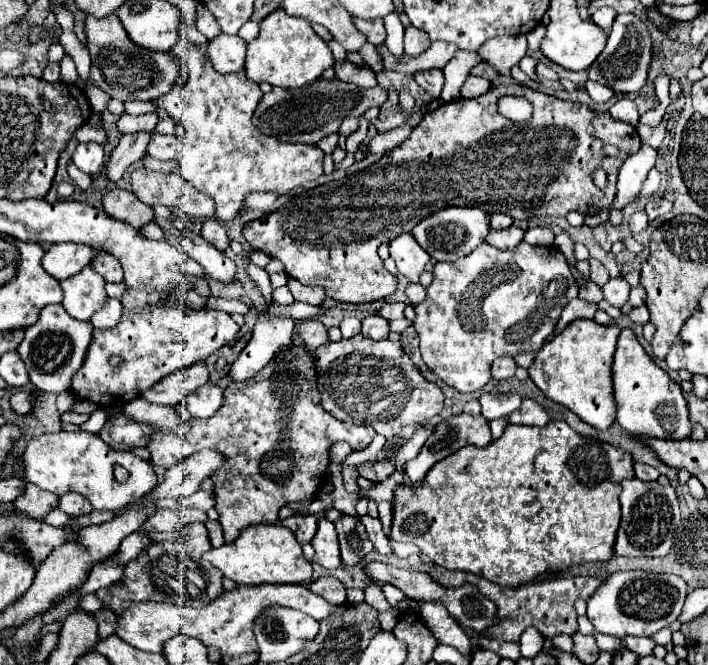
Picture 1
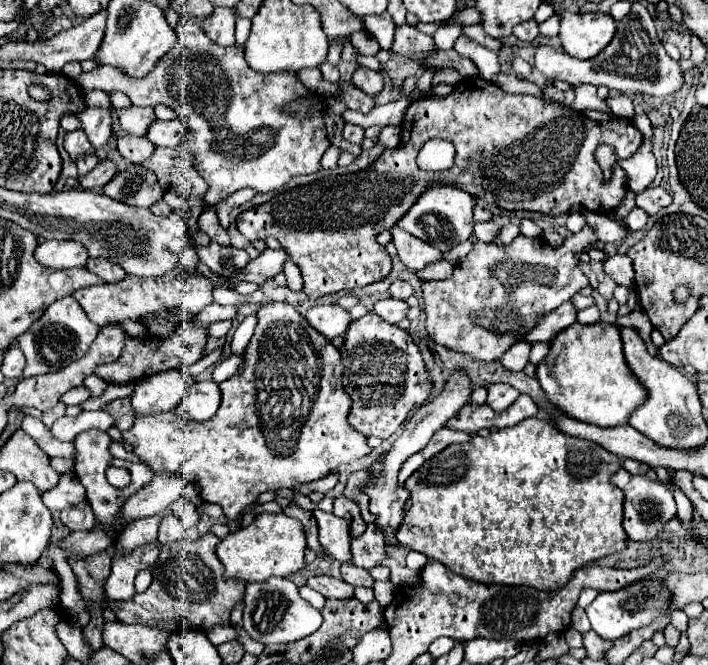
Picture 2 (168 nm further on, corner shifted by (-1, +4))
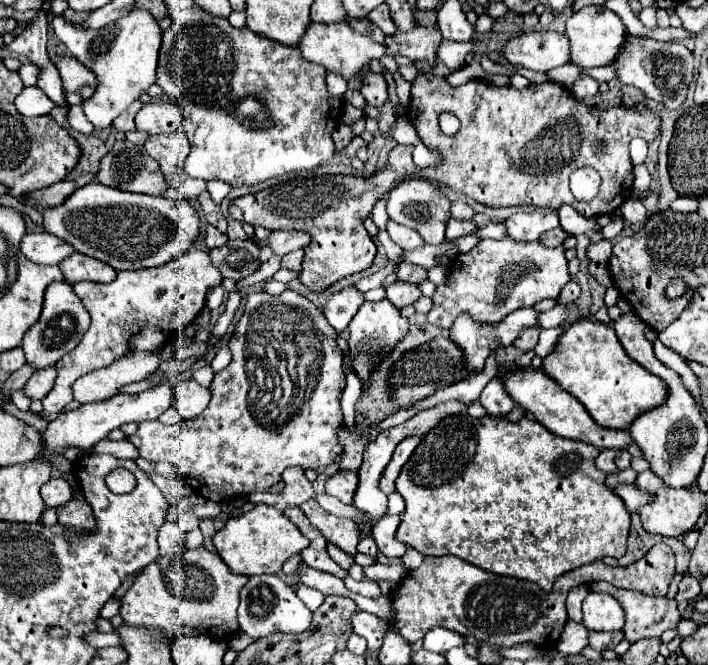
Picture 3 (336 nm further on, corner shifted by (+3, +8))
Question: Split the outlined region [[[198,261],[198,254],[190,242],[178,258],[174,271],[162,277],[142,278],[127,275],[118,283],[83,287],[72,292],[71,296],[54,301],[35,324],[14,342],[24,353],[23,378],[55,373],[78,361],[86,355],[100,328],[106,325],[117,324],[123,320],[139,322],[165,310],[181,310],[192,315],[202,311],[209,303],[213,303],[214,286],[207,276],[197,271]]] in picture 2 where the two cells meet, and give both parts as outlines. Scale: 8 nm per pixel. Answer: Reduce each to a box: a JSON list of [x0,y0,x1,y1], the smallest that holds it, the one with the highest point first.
[[71,242,214,327],[14,296,100,378]]

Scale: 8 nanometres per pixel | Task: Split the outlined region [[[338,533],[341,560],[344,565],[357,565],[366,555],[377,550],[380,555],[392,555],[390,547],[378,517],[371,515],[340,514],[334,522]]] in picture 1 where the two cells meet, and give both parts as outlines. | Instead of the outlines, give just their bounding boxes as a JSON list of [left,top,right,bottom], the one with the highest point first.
[[334,513,374,565],[358,515,392,555]]

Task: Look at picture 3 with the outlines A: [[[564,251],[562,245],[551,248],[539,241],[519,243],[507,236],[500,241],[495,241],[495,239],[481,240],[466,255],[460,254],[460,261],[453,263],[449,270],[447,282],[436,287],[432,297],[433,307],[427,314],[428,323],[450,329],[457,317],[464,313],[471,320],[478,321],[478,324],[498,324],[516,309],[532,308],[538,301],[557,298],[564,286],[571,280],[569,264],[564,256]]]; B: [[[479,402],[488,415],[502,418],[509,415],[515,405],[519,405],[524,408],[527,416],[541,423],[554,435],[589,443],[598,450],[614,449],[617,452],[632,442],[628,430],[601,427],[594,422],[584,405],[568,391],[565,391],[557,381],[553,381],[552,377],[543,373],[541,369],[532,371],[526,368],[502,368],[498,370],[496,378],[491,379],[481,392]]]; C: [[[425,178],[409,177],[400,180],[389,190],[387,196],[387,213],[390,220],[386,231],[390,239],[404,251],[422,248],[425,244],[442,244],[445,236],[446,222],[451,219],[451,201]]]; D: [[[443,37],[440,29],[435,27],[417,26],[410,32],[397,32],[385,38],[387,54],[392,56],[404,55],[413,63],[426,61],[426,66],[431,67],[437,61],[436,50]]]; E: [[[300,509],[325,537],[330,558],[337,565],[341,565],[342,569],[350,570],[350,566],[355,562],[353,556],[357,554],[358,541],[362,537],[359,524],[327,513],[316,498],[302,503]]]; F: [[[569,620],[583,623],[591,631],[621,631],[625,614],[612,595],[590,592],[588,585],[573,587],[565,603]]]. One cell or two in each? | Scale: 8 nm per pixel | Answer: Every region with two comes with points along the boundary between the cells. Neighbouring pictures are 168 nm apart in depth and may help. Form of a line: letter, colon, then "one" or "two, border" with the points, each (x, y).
A: one
B: two, border (496, 378), (502, 383), (504, 391), (515, 404)
C: two, border (390, 220), (413, 228), (425, 243)
D: one
E: two, border (327, 542), (335, 544), (352, 556)
F: two, border (590, 592), (581, 604), (583, 622)

